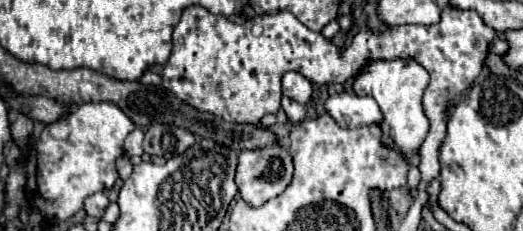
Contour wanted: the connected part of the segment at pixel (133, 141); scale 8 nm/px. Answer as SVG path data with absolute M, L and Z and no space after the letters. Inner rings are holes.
M136 127L128 137L126 137L126 143L124 143L124 149L128 153L128 157L132 155L142 155L142 139L144 139L144 133L140 127Z

